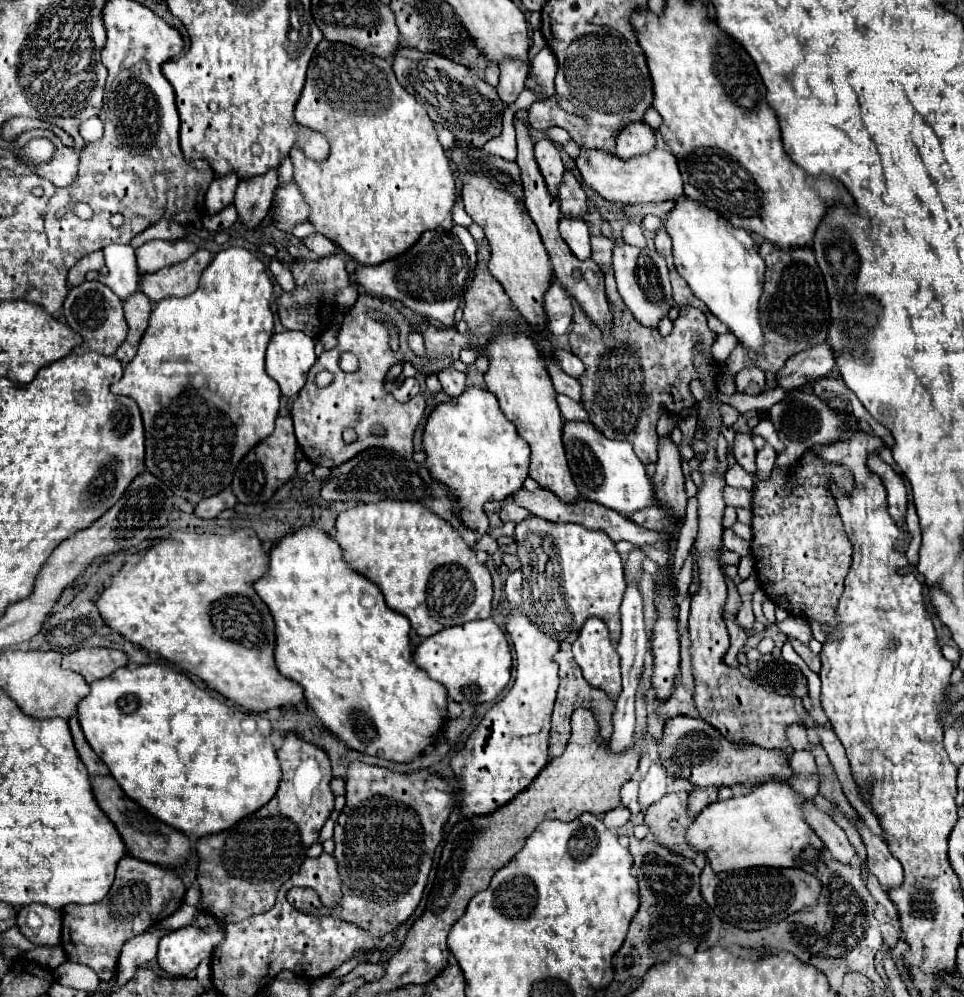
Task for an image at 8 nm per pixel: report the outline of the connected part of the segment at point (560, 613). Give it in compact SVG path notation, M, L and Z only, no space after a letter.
M535 515L515 529L517 557L523 573L521 611L545 635L559 643L573 643L585 619L599 617L611 631L613 645L621 635L619 605L627 589L623 561L615 543L603 531L589 531L575 523L551 523Z

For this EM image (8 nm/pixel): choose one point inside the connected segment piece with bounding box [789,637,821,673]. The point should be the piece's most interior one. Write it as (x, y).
(803, 651)

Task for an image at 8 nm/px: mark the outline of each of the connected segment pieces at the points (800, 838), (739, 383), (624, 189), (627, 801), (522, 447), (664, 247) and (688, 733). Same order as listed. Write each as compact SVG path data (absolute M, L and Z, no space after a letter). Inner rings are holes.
M767 783L751 795L731 797L705 807L687 827L687 845L703 853L713 871L739 871L749 867L777 867L817 871L823 841L805 823L801 803L805 799L787 783Z
M747 367L735 375L735 387L747 395L759 395L766 385L766 376L759 367Z
M581 149L575 159L575 165L583 177L583 181L595 189L603 199L623 205L633 203L659 203L667 199L683 197L683 181L679 173L679 165L675 155L665 149L653 149L631 159L621 159L615 153L597 151L597 149Z
M635 779L627 781L623 785L623 791L621 791L621 803L631 811L631 813L639 813L639 801L637 801L637 789L639 789L639 783Z
M469 387L463 391L459 399L449 399L447 403L441 403L427 419L425 431L423 431L423 451L427 455L427 469L433 475L435 481L449 487L453 497L457 499L457 513L463 521L463 525L471 531L477 531L479 535L489 533L489 519L485 517L483 505L487 501L503 501L511 495L515 495L529 473L529 447L519 437L515 425L505 419L501 413L497 399L487 389Z
M659 229L657 235L655 235L655 249L663 255L663 257L669 257L671 255L671 237L667 235L665 229Z
M673 717L663 725L663 735L657 741L659 763L665 767L667 775L677 779L687 779L693 785L705 787L735 787L747 779L765 779L765 777L781 777L789 779L793 775L789 761L781 751L767 751L755 745L737 745L729 743L701 717Z

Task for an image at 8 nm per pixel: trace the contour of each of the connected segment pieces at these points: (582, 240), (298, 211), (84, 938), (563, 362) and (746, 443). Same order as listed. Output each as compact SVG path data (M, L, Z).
M561 217L559 219L559 233L579 259L589 259L589 255L591 255L589 227L585 221L575 219L575 217Z
M291 181L277 193L277 219L273 223L281 231L291 233L291 229L303 221L307 221L307 203L303 203L299 187L295 187L295 181Z
M125 855L117 865L113 887L103 901L95 905L67 905L63 909L61 945L71 961L87 963L101 981L111 981L123 943L153 927L157 919L173 915L183 903L183 895L185 885L175 871Z
M555 349L553 355L555 355L557 365L559 365L567 375L571 375L571 377L581 377L581 375L583 375L583 363L581 363L575 355L571 355L569 351L563 351L563 349Z
M737 433L735 435L735 445L733 445L733 455L735 461L747 471L747 473L755 473L755 447L751 441L751 435L747 433Z

